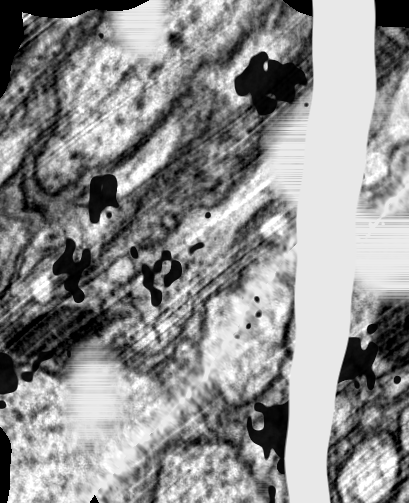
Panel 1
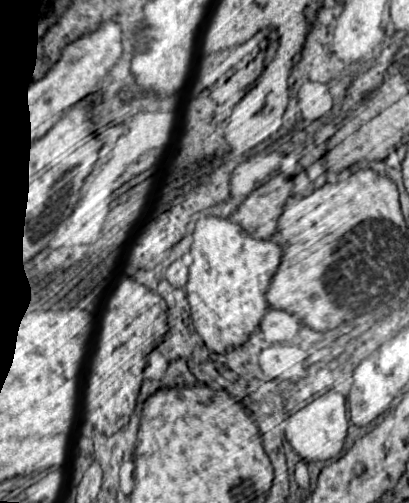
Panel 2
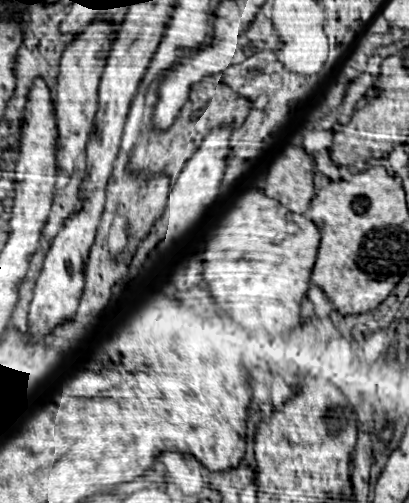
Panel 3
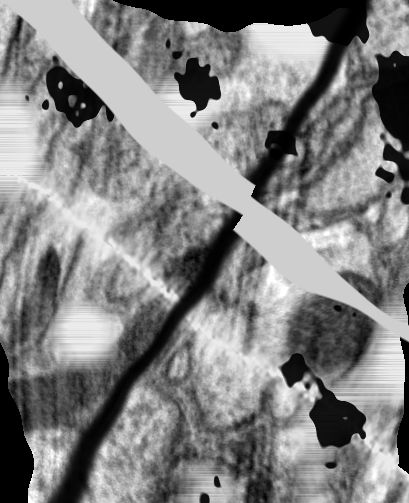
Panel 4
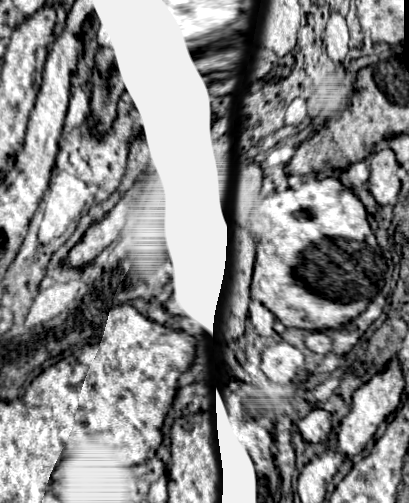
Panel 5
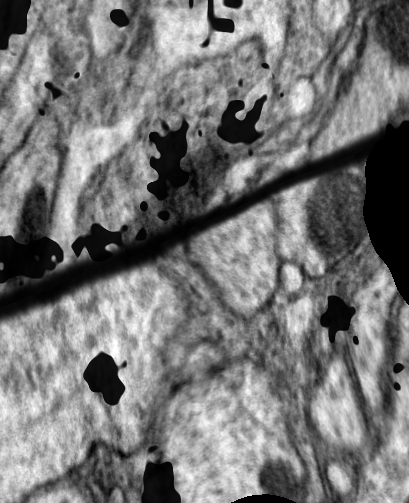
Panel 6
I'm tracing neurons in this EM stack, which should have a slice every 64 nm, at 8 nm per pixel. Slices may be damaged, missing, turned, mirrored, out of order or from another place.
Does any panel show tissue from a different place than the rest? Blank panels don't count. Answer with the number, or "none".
none

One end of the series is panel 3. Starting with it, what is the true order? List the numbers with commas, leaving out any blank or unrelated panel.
3, 5, 4, 6, 2, 1

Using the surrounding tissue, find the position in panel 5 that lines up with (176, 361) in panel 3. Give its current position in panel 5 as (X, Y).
(121, 373)

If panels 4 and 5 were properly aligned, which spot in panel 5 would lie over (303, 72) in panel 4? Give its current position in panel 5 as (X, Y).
(285, 19)

